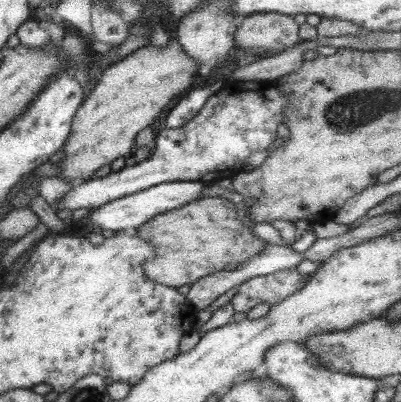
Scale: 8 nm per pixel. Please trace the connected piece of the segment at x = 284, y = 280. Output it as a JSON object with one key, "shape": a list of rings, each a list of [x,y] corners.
{"shape":[[[294,267],[246,279],[246,282],[237,287],[238,291],[229,303],[235,313],[245,314],[262,303],[274,306],[304,287],[308,277],[310,274],[300,274]]]}

